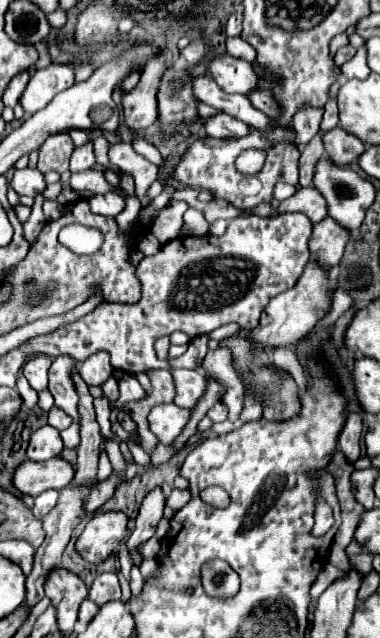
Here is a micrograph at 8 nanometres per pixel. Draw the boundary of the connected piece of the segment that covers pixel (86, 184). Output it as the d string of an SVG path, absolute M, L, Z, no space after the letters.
M95 166L91 170L85 170L85 172L77 172L77 174L71 174L71 180L69 180L69 186L73 186L75 190L91 190L95 194L103 194L103 192L116 192L125 198L125 192L117 190L107 184L105 180L105 172L101 166Z

